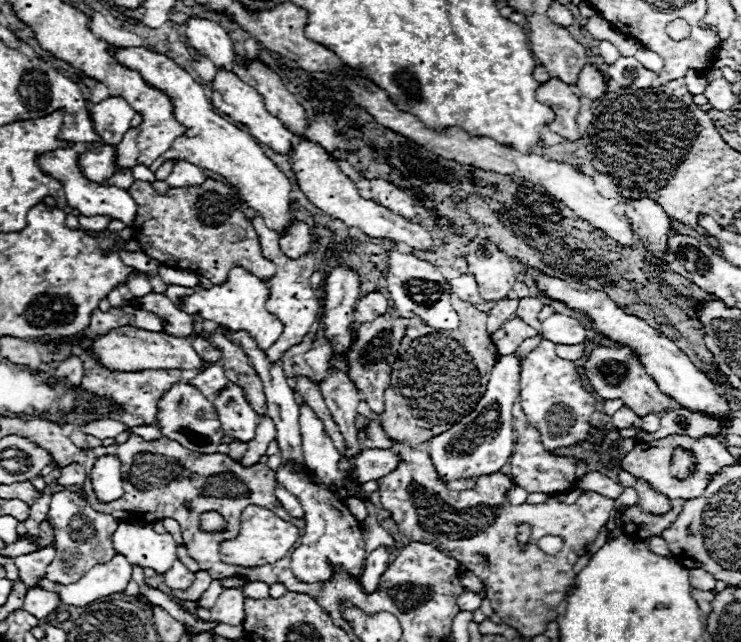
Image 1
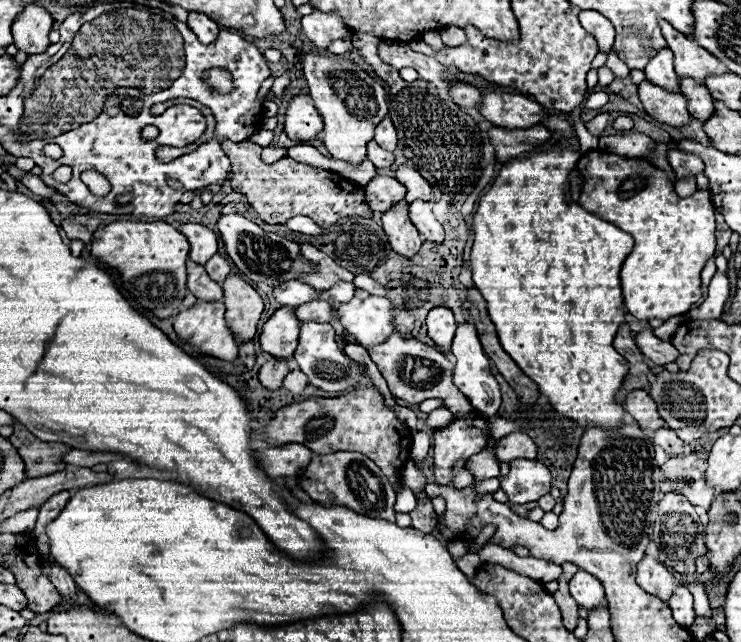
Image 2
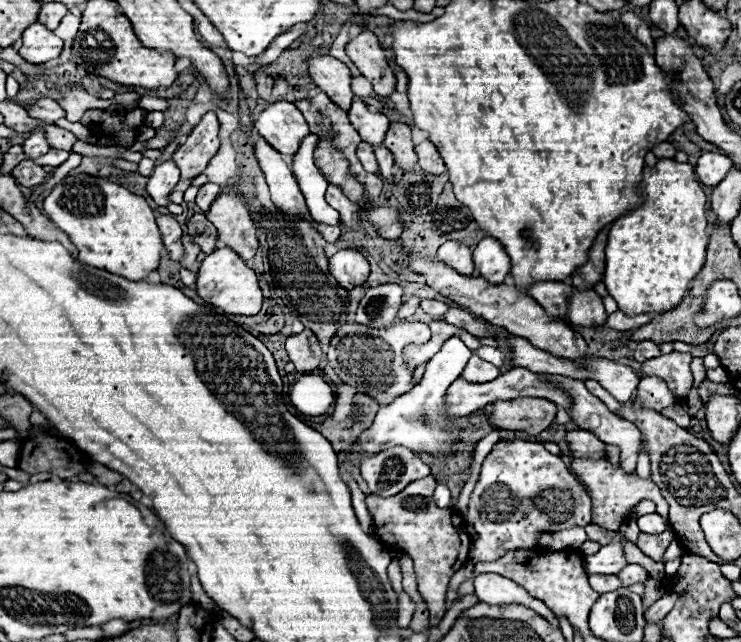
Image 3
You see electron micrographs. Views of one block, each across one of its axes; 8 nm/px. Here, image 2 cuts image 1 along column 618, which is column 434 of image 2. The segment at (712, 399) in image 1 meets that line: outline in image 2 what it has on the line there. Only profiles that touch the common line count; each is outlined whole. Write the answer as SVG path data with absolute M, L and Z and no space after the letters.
M436 306L428 312L426 324L428 324L428 336L434 340L434 344L438 348L450 348L454 332L456 332L454 314L448 308Z

